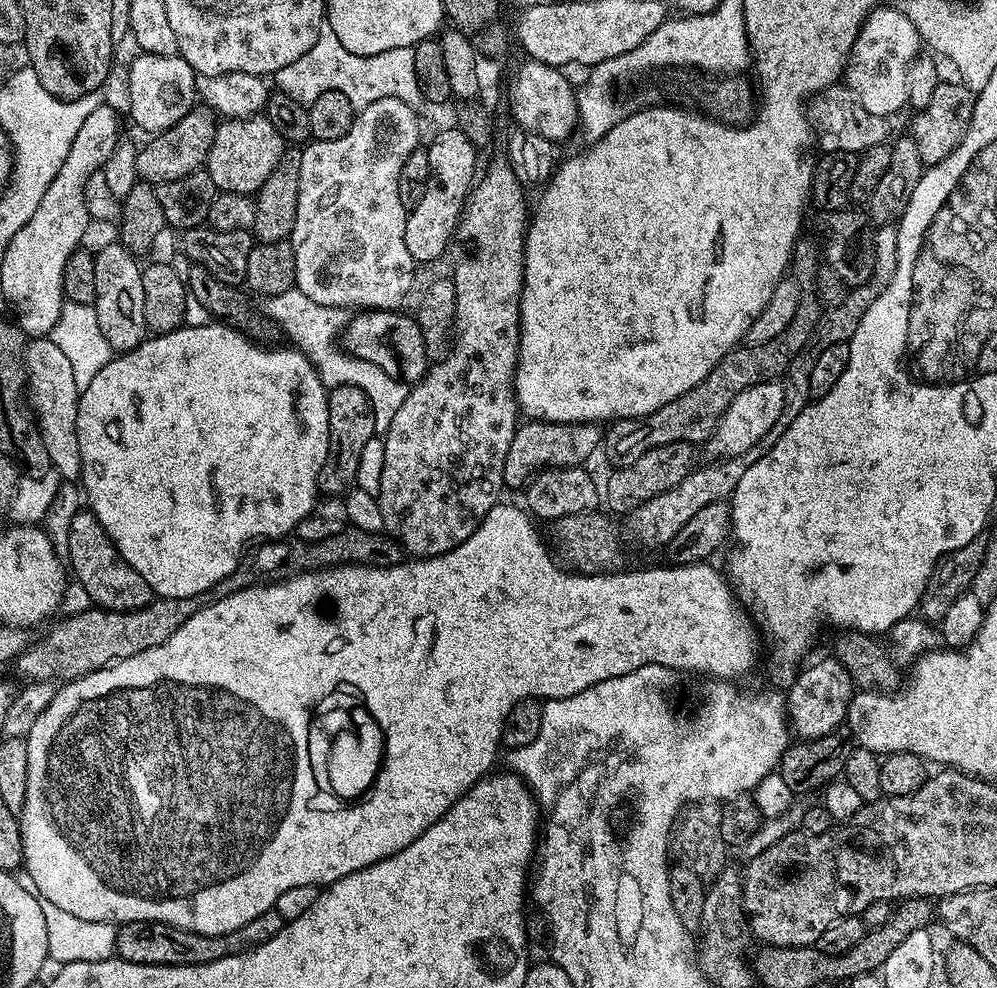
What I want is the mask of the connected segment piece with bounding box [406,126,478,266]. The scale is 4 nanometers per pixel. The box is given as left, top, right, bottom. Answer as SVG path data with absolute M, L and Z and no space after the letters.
M457 126L442 129L433 138L432 145L427 145L426 151L428 154L428 181L424 183L424 193L420 195L418 202L411 205L406 222L406 250L410 250L413 260L420 266L438 259L447 248L449 251L456 235L456 223L460 221L460 211L464 209L464 202L468 199L468 193L471 192L472 185L478 176L478 168L476 172L478 151Z

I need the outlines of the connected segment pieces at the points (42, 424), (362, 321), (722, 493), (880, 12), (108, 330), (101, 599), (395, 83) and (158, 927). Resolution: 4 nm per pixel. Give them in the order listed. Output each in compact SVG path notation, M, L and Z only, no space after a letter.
M32 338L29 339L26 350L26 370L26 396L30 401L31 411L35 413L34 419L36 427L40 429L42 446L46 446L46 454L50 454L53 469L57 470L65 481L77 481L82 466L76 429L81 391L74 384L73 367L52 339Z
M364 310L353 315L343 330L342 347L351 356L383 368L386 374L401 382L415 382L428 371L430 361L415 315L403 316L402 313L400 310Z
M896 224L879 225L875 229L872 245L874 246L874 270L868 281L857 288L849 287L846 298L842 298L842 302L838 306L827 309L821 315L816 331L812 333L811 346L803 348L793 358L787 372L784 373L782 377L784 405L778 422L774 422L771 430L750 450L746 450L740 456L730 456L717 459L715 462L708 462L712 464L706 465L705 468L697 467L689 476L682 478L682 482L678 482L678 486L674 486L674 490L666 490L666 494L658 494L658 498L650 498L650 502L642 502L642 506L627 513L628 528L638 543L645 544L648 548L656 548L659 544L660 547L667 546L674 538L674 534L678 534L678 530L682 530L682 526L686 526L686 522L690 522L690 518L694 518L694 514L698 514L698 510L710 506L710 502L727 501L738 486L742 474L746 474L746 470L750 470L750 466L754 466L754 462L758 462L758 458L762 458L768 453L778 442L780 435L790 426L790 422L794 422L794 418L798 418L798 414L802 414L802 410L810 402L810 370L814 370L817 350L831 344L842 344L851 340L854 330L858 330L858 322L862 322L862 318L866 314L866 310L870 310L874 298L878 298L878 294L882 294L886 290L886 286L890 286L890 282L898 270L898 227Z
M877 6L864 20L848 58L846 84L870 114L885 118L908 104L907 72L921 51L922 41L910 18L893 6Z
M120 242L108 244L95 253L94 294L98 324L113 353L129 352L149 339L146 326L146 293L142 290L142 264Z
M81 510L73 518L66 556L70 561L71 575L74 580L76 575L81 590L92 599L91 603L95 607L105 608L108 612L133 612L146 607L154 599L153 590L146 582L146 578L142 578L139 568L124 561L110 534L106 534L102 522L98 522L98 518L91 510Z
M327 22L320 26L318 42L314 42L314 46L310 46L302 58L290 62L290 66L282 66L282 70L274 73L274 84L279 91L305 106L326 90L338 90L346 94L357 110L382 98L398 98L413 106L419 105L422 100L418 78L414 78L414 58L409 49L386 50L373 56L355 56L346 50L346 46L342 46L342 42L338 42L338 34L334 34Z
M273 910L266 914L258 914L258 918L254 918L254 922L246 922L246 926L242 926L230 934L211 936L210 934L187 932L178 926L170 926L162 922L139 920L117 927L115 955L126 962L161 964L162 966L214 962L218 958L232 956L235 952L246 952L250 948L258 947L262 942L274 938L278 934L278 930L284 928L285 923L285 917Z

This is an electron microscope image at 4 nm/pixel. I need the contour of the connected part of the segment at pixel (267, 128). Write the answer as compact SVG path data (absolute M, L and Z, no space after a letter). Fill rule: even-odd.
M267 115L248 116L244 120L224 118L217 123L214 142L206 161L206 170L220 192L252 196L260 191L262 182L280 165L286 142L268 121Z

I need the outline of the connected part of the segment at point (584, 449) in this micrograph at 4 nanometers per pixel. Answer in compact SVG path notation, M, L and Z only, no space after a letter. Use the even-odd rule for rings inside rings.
M528 420L516 429L514 438L510 442L510 450L506 450L506 466L504 472L504 488L523 489L528 481L538 472L546 468L575 468L587 465L587 460L595 452L601 451L606 432L600 424L551 424L545 420Z

